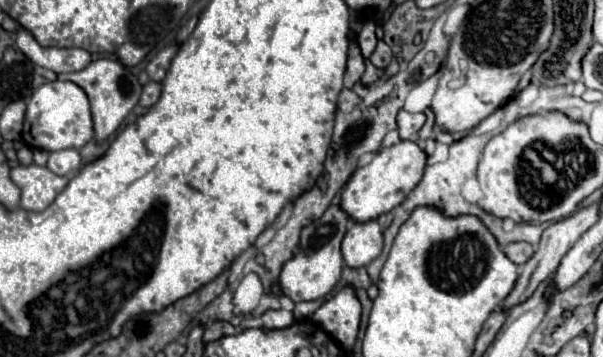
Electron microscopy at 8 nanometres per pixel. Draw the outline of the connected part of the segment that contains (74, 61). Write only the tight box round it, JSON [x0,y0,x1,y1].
[17,28,91,74]

